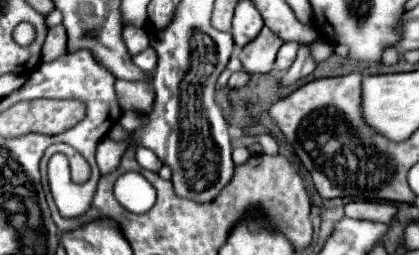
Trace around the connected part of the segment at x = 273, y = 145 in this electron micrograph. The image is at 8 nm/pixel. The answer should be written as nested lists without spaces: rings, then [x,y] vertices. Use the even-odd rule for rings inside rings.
[[[269,134],[253,136],[253,138],[251,138],[251,142],[261,144],[261,148],[263,148],[263,152],[265,152],[265,154],[277,154],[277,142],[275,142],[275,138],[273,138],[273,136],[269,136]]]

